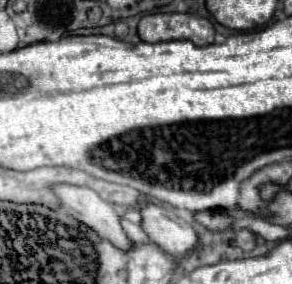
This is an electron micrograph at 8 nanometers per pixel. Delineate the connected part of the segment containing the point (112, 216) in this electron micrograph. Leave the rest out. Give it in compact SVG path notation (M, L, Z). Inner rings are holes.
M58 184L54 186L54 194L62 202L62 210L66 210L84 226L92 228L100 238L112 242L118 250L128 252L134 246L134 242L122 228L122 216L118 208L102 200L94 190L70 184Z

